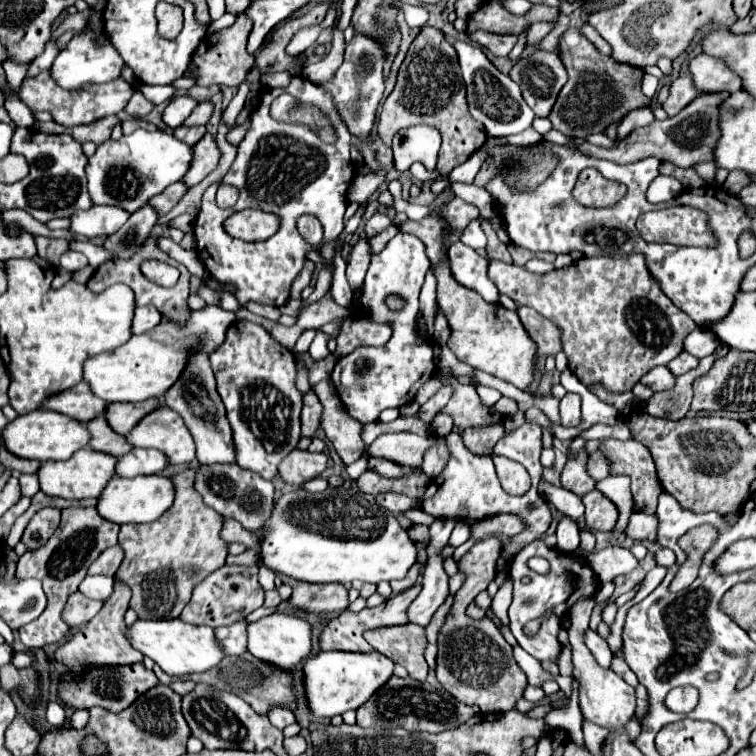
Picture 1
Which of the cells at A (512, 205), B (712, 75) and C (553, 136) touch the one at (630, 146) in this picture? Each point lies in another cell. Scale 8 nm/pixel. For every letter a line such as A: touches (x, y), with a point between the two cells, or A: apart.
A: touches (610, 160)
B: touches (715, 93)
C: touches (575, 143)

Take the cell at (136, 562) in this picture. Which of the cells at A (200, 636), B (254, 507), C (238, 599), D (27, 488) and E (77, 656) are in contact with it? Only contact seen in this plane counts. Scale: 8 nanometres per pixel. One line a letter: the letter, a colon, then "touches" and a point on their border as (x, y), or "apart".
A: touches (158, 619)
B: touches (201, 495)
C: touches (196, 584)
D: apart
E: touches (128, 587)

